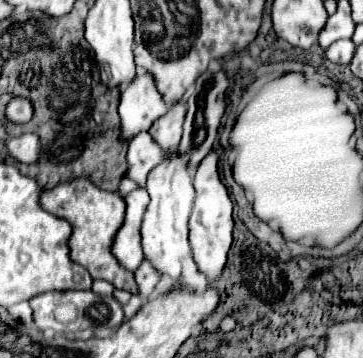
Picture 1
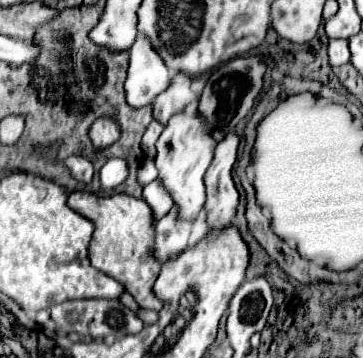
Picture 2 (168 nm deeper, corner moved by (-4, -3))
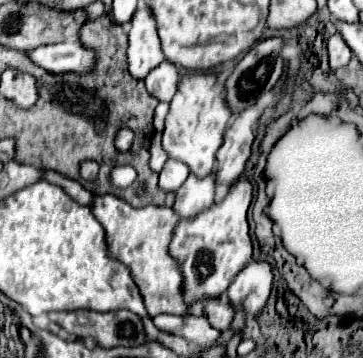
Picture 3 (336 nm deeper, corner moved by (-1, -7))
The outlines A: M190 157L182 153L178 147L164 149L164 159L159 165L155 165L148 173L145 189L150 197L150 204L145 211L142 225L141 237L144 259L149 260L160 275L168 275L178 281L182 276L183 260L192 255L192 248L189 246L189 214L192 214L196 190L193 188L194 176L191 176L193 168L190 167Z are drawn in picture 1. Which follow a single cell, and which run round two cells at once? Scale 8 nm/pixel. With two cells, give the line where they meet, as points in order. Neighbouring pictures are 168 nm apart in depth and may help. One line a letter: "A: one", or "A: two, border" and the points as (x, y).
A: one

